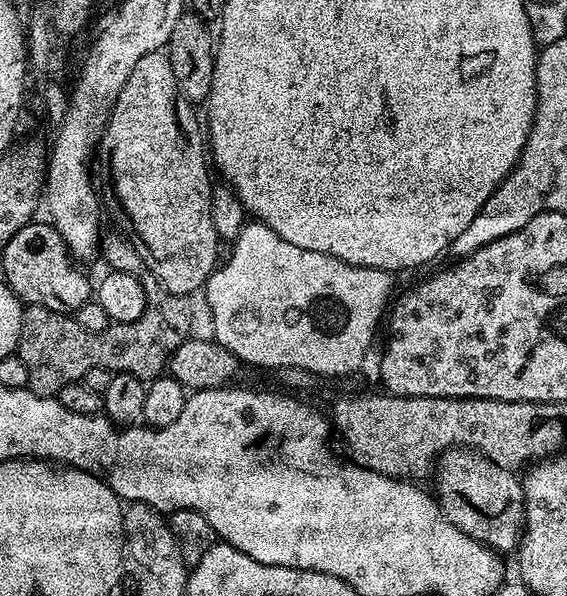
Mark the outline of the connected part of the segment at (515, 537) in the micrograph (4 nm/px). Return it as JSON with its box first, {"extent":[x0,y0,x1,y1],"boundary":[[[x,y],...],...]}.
{"extent":[438,447,524,555],"boundary":[[[457,447],[440,454],[438,477],[439,473],[438,504],[449,523],[501,555],[519,546],[524,536],[524,487],[513,470],[498,467],[498,463],[474,449]]]}

